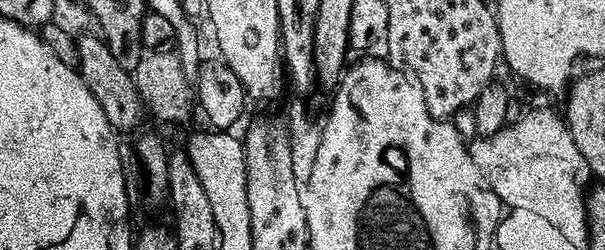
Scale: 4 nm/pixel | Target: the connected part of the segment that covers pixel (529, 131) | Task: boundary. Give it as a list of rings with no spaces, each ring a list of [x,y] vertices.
[[[532,112],[521,124],[513,123],[498,134],[471,141],[472,161],[484,175],[489,188],[496,192],[509,209],[531,210],[550,222],[562,222],[565,226],[583,224],[586,220],[586,200],[580,197],[580,171],[585,171],[584,156],[574,142],[567,123],[552,112]]]

